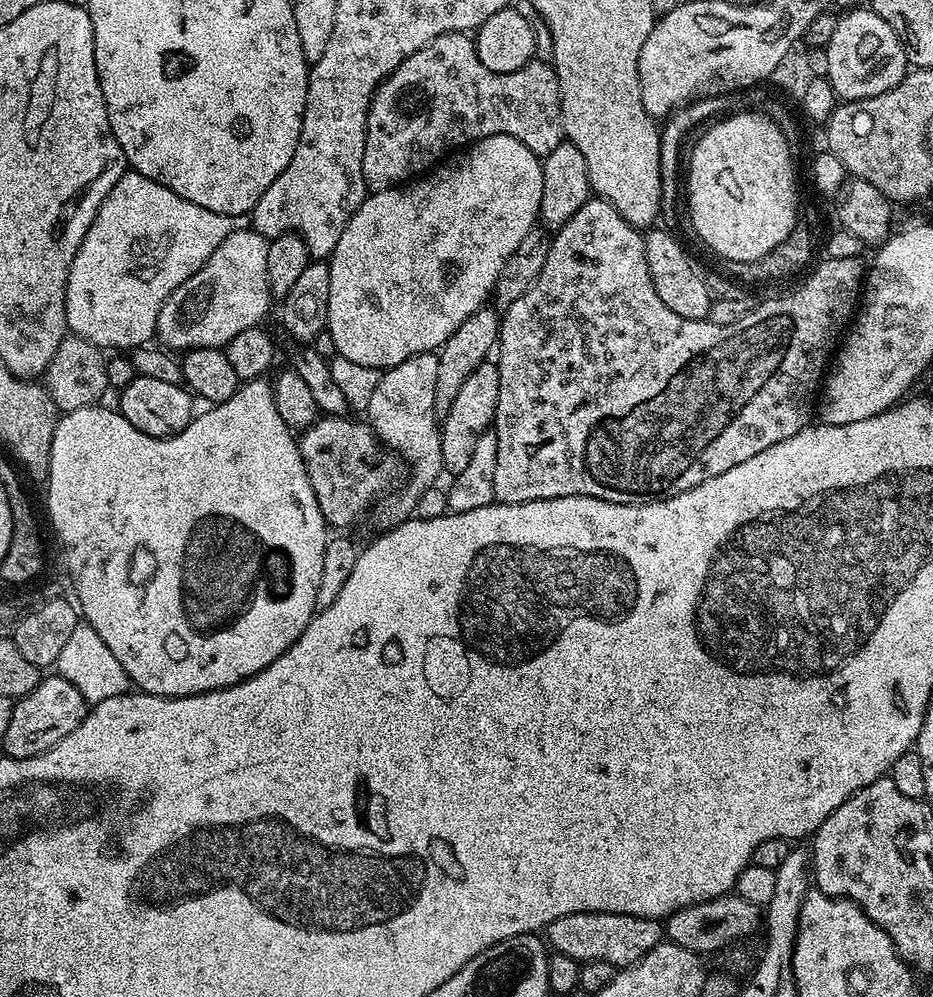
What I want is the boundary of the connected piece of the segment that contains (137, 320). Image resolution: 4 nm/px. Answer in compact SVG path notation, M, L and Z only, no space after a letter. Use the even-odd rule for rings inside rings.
M125 171L110 194L106 194L94 222L90 222L90 230L86 230L86 238L82 238L82 246L78 246L78 254L74 254L74 262L70 262L66 278L69 333L81 336L101 350L135 350L151 345L156 336L158 314L166 298L208 261L210 254L226 242L231 232L247 228L249 224L248 216L214 214L214 210L186 202L186 198L174 194L174 190L166 190L166 186L142 174Z

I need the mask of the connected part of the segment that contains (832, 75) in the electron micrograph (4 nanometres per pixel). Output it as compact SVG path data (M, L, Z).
M866 6L849 9L840 16L834 35L824 49L827 78L841 101L861 100L885 93L907 75L910 66L900 36L881 15Z

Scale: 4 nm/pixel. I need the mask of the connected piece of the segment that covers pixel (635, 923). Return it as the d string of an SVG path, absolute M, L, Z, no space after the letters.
M609 912L566 914L566 918L554 918L546 929L546 940L553 953L581 962L610 962L617 970L637 964L648 952L657 951L665 936L666 928L660 920Z

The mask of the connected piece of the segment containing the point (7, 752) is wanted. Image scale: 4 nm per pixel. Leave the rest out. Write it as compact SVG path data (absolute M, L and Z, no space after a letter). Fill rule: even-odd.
M58 674L45 675L30 694L19 697L13 703L12 713L10 714L10 727L6 730L6 738L2 741L2 752L5 756L13 756L16 760L30 758L50 750L70 730L77 728L88 715L90 705L88 701L78 694L78 689L70 686L66 678Z

